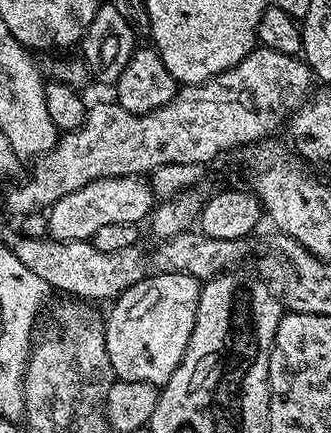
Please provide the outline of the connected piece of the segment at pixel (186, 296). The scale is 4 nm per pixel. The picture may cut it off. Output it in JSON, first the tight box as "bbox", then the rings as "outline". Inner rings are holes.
{"bbox":[105,273,201,385],"outline":[[[152,273],[141,281],[137,281],[129,289],[125,289],[119,298],[110,304],[111,312],[105,315],[105,349],[109,353],[109,365],[113,365],[116,380],[141,381],[162,385],[173,377],[177,365],[185,357],[185,349],[189,345],[189,337],[193,333],[193,325],[197,317],[197,301],[201,281],[185,273]]]}

